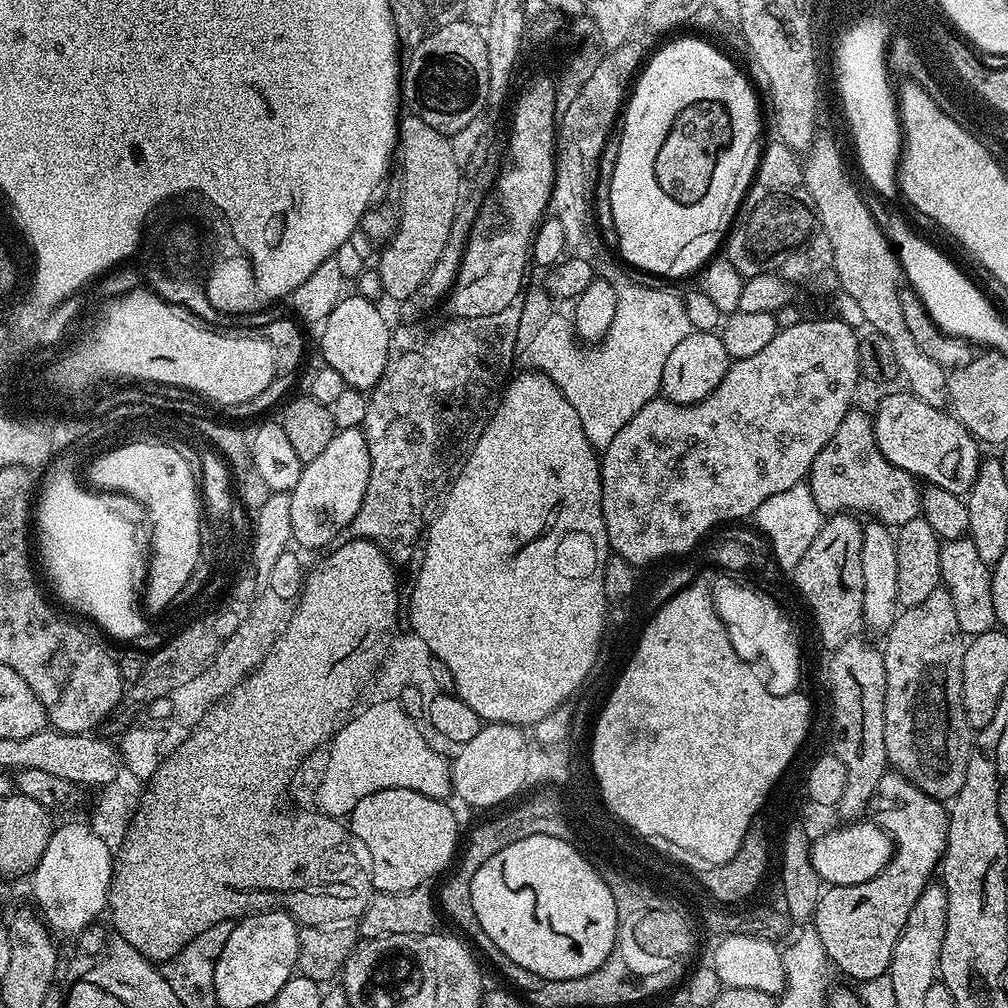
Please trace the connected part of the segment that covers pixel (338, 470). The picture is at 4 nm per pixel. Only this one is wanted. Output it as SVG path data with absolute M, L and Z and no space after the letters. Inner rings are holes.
M341 428L334 438L330 438L326 450L322 450L314 462L305 464L298 478L298 486L292 488L287 506L292 523L292 540L300 543L301 549L327 549L340 531L348 530L366 498L371 461L363 431L359 428Z

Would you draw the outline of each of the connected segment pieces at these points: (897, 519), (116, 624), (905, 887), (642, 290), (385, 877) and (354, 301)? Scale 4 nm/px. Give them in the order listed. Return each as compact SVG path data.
M853 410L842 418L842 426L834 430L834 438L822 446L814 458L806 483L814 502L824 514L861 514L869 512L881 524L899 530L906 522L922 515L922 488L916 477L906 470L895 468L886 454L878 450L876 426L871 415Z
M56 464L52 476L42 482L38 503L34 508L34 524L40 527L40 552L48 567L48 576L56 592L76 612L89 616L104 632L116 640L136 642L144 632L145 609L142 607L142 589L146 584L146 552L140 549L136 528L128 516L115 508L113 501L103 494L81 492L72 480L72 464Z
M895 770L884 773L870 803L874 823L888 833L894 845L890 862L870 882L829 887L821 895L814 915L814 930L829 961L855 982L885 975L895 943L918 896L933 883L948 841L949 809L928 796Z
M632 284L629 288L621 287L619 289L619 300L617 309L614 310L613 324L609 326L609 330L605 333L602 340L595 346L589 346L582 342L580 336L577 335L573 327L573 321L566 315L564 316L548 316L536 328L536 333L528 340L528 360L533 369L542 374L546 374L554 382L554 386L558 386L558 390L562 390L562 394L566 394L566 402L570 402L570 406L574 406L575 412L578 413L578 419L582 421L582 430L586 430L586 438L591 442L592 447L602 450L606 446L610 446L610 442L614 442L614 434L618 434L618 430L622 430L622 426L626 426L626 422L630 422L630 418L634 418L634 414L638 414L638 410L642 410L642 406L646 406L646 402L657 399L661 395L660 383L662 382L662 370L666 367L666 358L670 358L670 354L674 351L674 346L678 346L678 342L682 342L682 338L686 338L693 332L689 318L686 316L684 309L684 301L678 295L667 292L664 288L647 288L644 284Z
M384 789L377 793L362 796L350 815L350 831L370 850L372 863L372 887L379 892L406 892L432 882L432 879L447 866L453 863L458 852L456 839L460 836L460 824L452 813L451 803L435 800L408 789Z
M348 294L340 299L338 306L334 306L334 310L330 310L330 314L324 319L324 333L320 336L323 363L338 370L347 387L371 390L382 378L382 370L386 370L392 332L376 307L371 300L358 294Z

